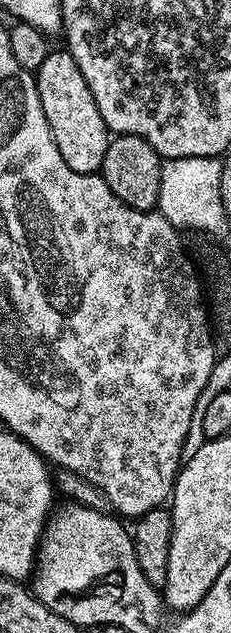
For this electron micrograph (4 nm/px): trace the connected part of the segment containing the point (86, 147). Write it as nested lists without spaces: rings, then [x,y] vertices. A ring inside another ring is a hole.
[[[54,49],[48,57],[44,57],[44,65],[40,65],[36,78],[44,117],[52,129],[52,137],[56,137],[56,149],[60,149],[60,157],[64,157],[68,169],[85,175],[101,172],[112,133],[106,128],[104,117],[100,117],[100,109],[96,109],[96,97],[92,97],[92,89],[88,89],[88,81],[84,81],[80,65],[76,65],[69,51]]]

